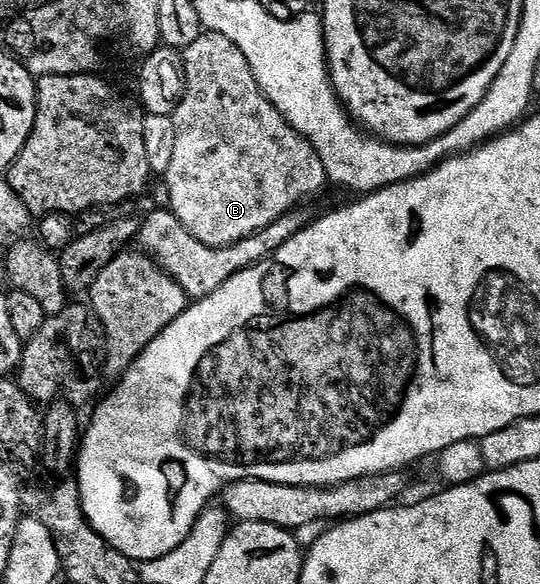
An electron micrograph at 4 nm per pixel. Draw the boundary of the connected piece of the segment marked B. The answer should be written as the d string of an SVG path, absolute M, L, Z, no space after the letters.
M202 32L199 40L195 40L195 44L191 44L183 51L183 61L185 64L185 94L181 97L179 108L172 117L177 129L175 156L171 159L171 168L163 176L163 182L169 189L167 206L179 220L179 224L183 224L183 228L187 228L187 232L191 232L195 236L195 240L208 246L223 248L267 228L267 224L275 224L275 220L282 218L288 210L298 209L304 203L301 202L304 198L319 193L324 186L327 186L325 169L323 160L319 160L315 148L311 148L311 144L304 136L295 128L291 128L291 124L287 124L287 120L275 108L275 104L271 104L271 100L267 100L267 96L261 91L255 80L255 72L251 72L251 64L247 64L247 56L243 56L243 52L239 52L239 48L235 48L235 44L231 44L231 40L227 40L227 36Z

